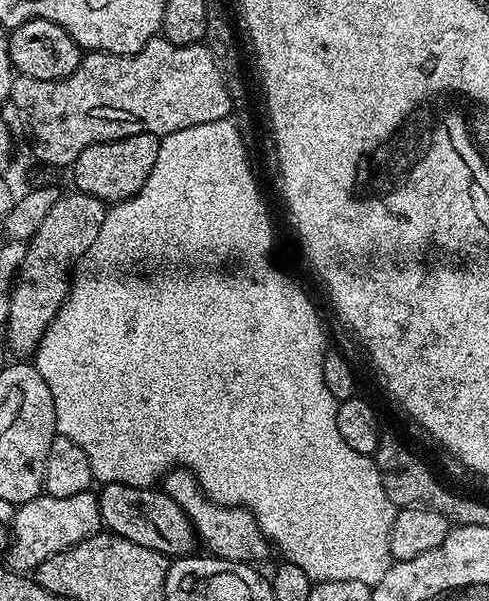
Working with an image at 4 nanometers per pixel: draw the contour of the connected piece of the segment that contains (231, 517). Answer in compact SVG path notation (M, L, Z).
M173 468L172 472L163 478L162 489L171 495L174 503L178 503L178 507L182 507L182 511L191 519L193 529L211 556L245 563L260 563L256 561L267 559L270 542L249 509L244 509L241 505L217 505L200 490L195 473L188 469Z

